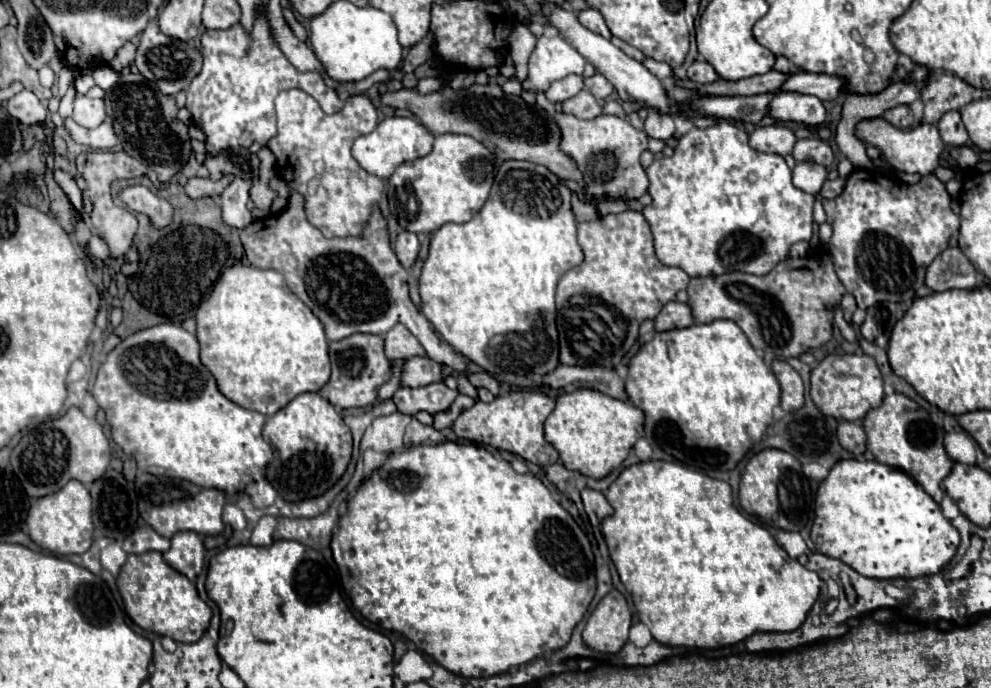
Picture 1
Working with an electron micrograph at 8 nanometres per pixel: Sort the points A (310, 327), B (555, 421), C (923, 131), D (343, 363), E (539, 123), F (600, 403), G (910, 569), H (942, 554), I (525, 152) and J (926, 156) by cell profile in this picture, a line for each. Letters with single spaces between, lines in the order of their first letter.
A
B F
C J
D
E I
G H

